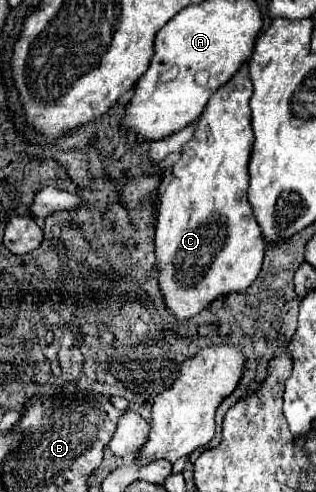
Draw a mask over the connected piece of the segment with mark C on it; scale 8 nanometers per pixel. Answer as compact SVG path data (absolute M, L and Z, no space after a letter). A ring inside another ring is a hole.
M247 62L237 70L237 74L223 84L207 102L203 114L197 120L193 138L183 146L181 158L173 164L169 182L159 194L159 214L157 214L157 234L155 234L155 254L161 290L165 294L165 304L171 314L179 320L187 320L199 314L207 304L219 296L233 290L245 290L259 274L265 254L265 240L261 228L249 208L247 188L249 188L249 156L253 150L253 130L251 130L251 108L249 100L253 94L253 84L249 80Z

